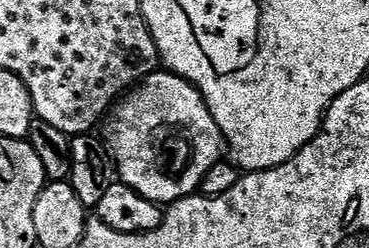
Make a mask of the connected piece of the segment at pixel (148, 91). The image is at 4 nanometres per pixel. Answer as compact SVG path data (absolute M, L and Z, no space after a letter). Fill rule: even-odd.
M156 70L140 80L108 111L102 121L102 139L115 166L118 179L128 184L137 194L152 200L154 204L166 206L175 203L183 196L194 196L199 191L199 181L205 178L209 166L220 163L225 152L223 131L217 126L209 106L203 101L203 95L185 78L173 72ZM195 152L195 173L192 180L179 180L191 164L191 155Z

